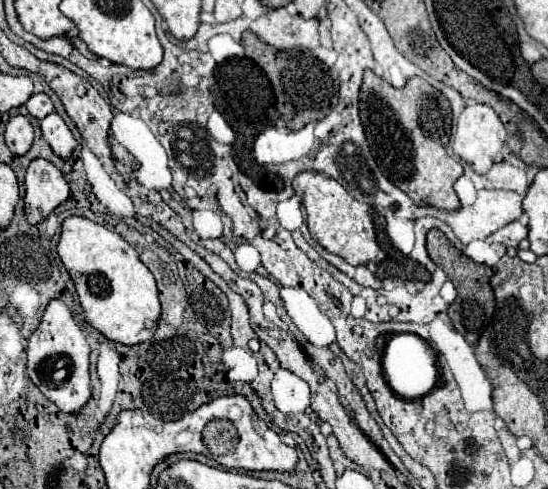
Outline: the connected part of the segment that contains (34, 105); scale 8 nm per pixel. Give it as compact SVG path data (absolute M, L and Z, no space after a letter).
M45 93L31 95L31 99L25 103L25 107L27 107L29 115L35 119L43 119L45 115L49 115L53 111L53 103Z

